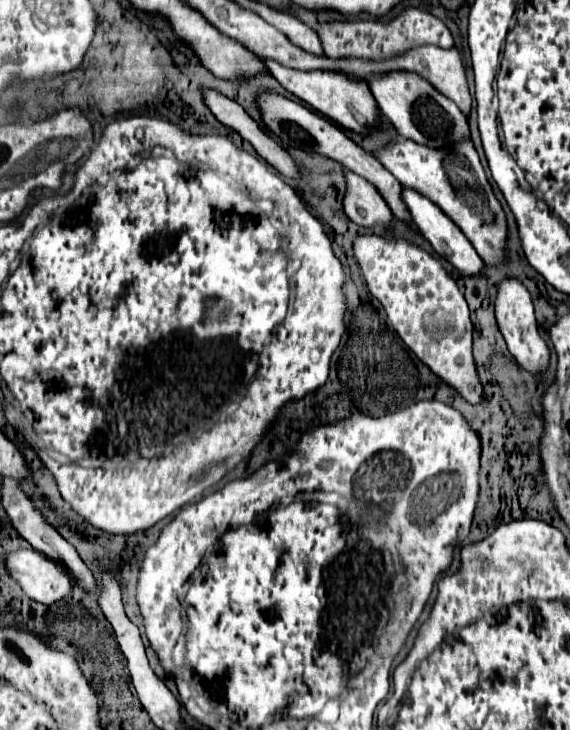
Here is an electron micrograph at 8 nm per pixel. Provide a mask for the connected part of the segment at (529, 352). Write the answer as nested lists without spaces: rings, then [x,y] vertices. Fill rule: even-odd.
[[[503,278],[497,284],[497,298],[495,298],[495,318],[499,324],[499,330],[507,342],[509,352],[513,354],[513,358],[517,358],[517,362],[529,370],[529,372],[537,372],[547,368],[549,364],[549,348],[545,344],[545,340],[539,336],[537,332],[537,322],[535,322],[535,310],[533,310],[533,300],[529,290],[523,286],[521,280],[517,278]]]

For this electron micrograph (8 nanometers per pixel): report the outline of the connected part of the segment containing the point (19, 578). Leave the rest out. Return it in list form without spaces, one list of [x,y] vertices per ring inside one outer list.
[[[33,548],[11,550],[5,560],[5,570],[31,600],[41,604],[53,604],[71,590],[69,576]]]

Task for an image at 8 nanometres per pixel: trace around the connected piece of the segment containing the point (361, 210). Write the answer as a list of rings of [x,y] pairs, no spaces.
[[[345,172],[345,196],[343,196],[345,214],[359,226],[373,228],[375,224],[387,226],[393,218],[385,198],[379,190],[365,178]]]

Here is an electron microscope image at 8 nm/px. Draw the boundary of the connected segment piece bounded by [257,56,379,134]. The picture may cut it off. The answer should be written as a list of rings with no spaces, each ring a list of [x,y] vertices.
[[[257,56],[257,58],[267,66],[267,70],[277,78],[277,82],[287,92],[295,94],[299,100],[307,102],[313,110],[317,110],[319,114],[337,122],[339,126],[365,134],[367,128],[377,122],[379,108],[365,82],[355,80],[355,78],[345,78],[345,74],[339,74],[337,70],[331,70],[331,72],[329,70],[293,70],[289,66],[281,66],[279,62],[265,60],[261,56]]]

